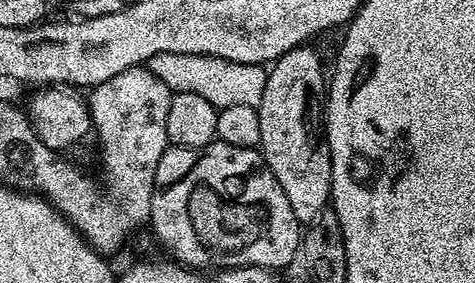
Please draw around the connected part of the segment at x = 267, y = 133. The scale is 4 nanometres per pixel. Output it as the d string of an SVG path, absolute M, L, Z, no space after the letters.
M307 44L286 51L278 60L271 62L266 79L266 88L262 91L262 103L256 106L258 124L262 130L262 139L258 146L264 155L264 161L270 167L278 187L286 195L294 215L302 223L314 220L320 212L329 208L332 196L332 156L328 150L326 125L322 120L322 90L326 85L326 65Z

